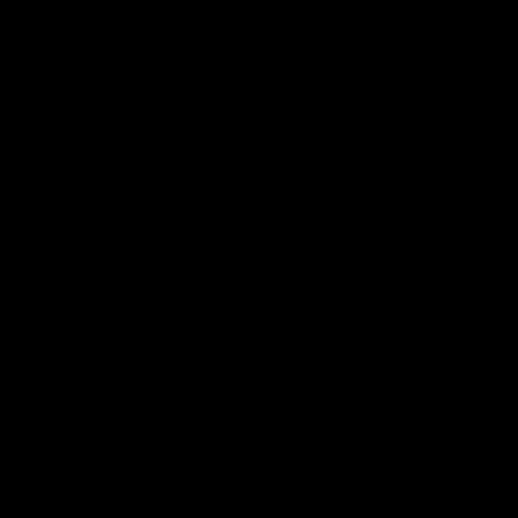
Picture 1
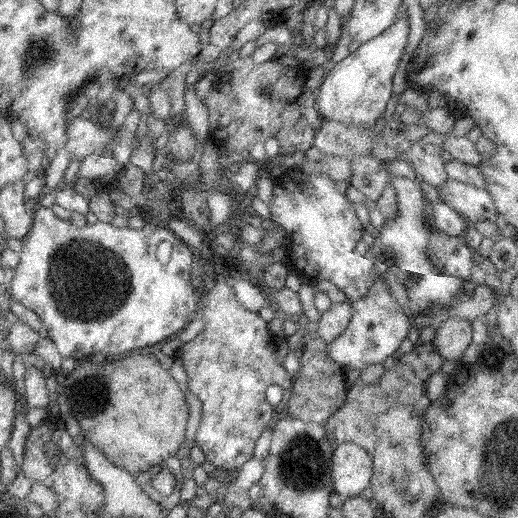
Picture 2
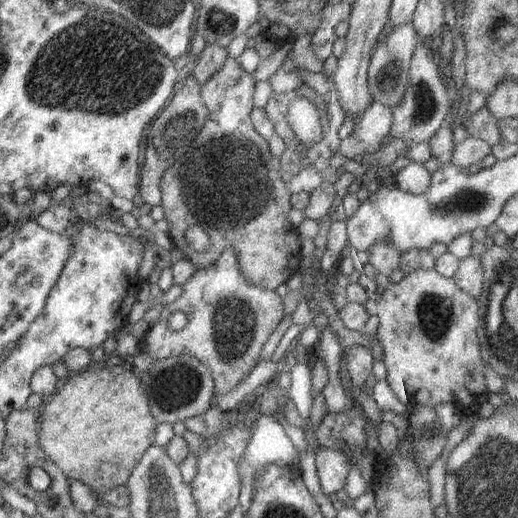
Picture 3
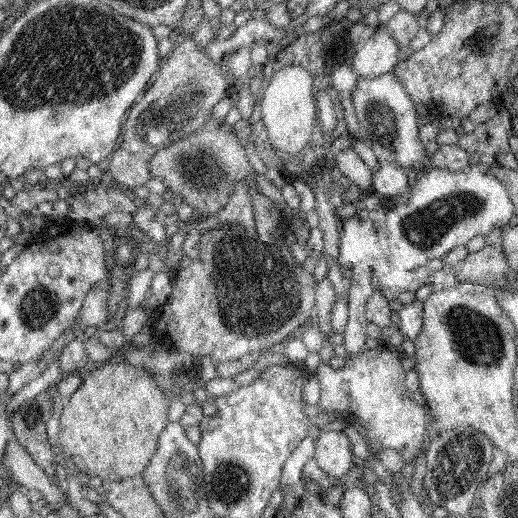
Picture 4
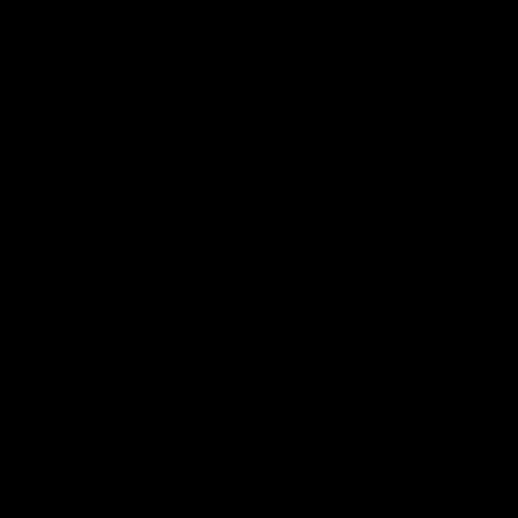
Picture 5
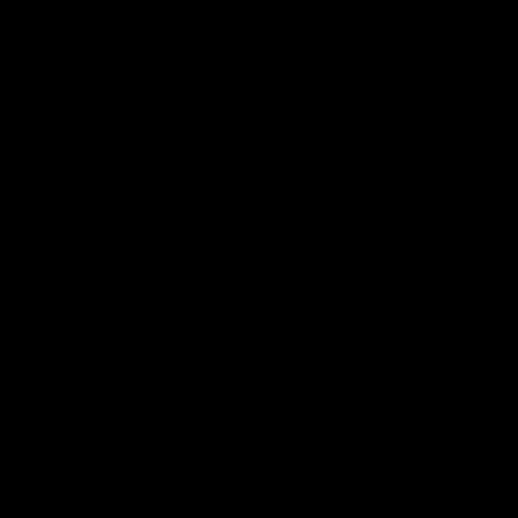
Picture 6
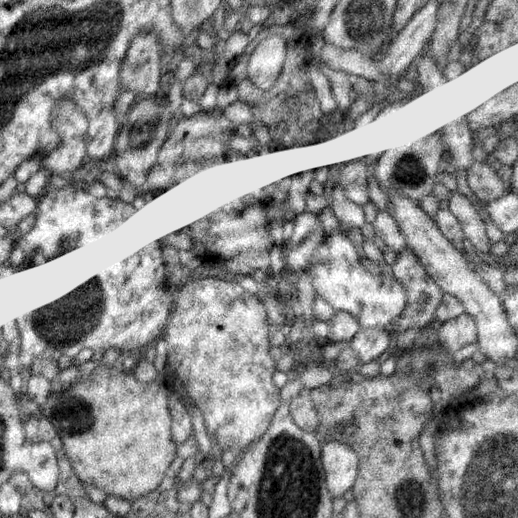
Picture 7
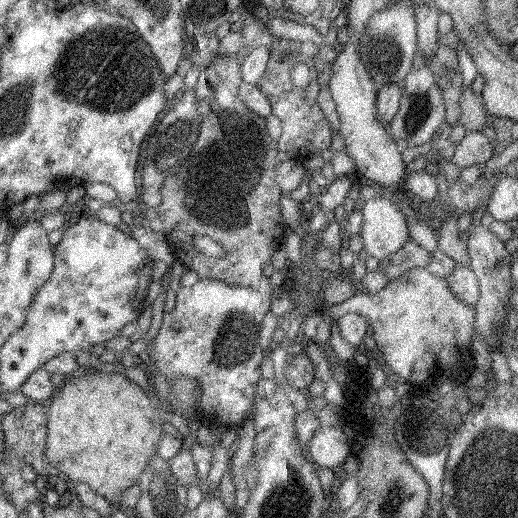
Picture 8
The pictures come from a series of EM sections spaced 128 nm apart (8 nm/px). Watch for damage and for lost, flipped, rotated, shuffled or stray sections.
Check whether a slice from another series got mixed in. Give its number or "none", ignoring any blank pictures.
none

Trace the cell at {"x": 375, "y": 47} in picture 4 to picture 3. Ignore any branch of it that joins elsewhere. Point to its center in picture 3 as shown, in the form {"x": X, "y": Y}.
{"x": 401, "y": 11}

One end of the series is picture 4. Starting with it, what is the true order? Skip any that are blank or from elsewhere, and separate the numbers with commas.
4, 3, 8, 7, 2

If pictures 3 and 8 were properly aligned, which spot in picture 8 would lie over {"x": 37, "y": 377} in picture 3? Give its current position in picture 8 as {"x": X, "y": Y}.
{"x": 39, "y": 379}

